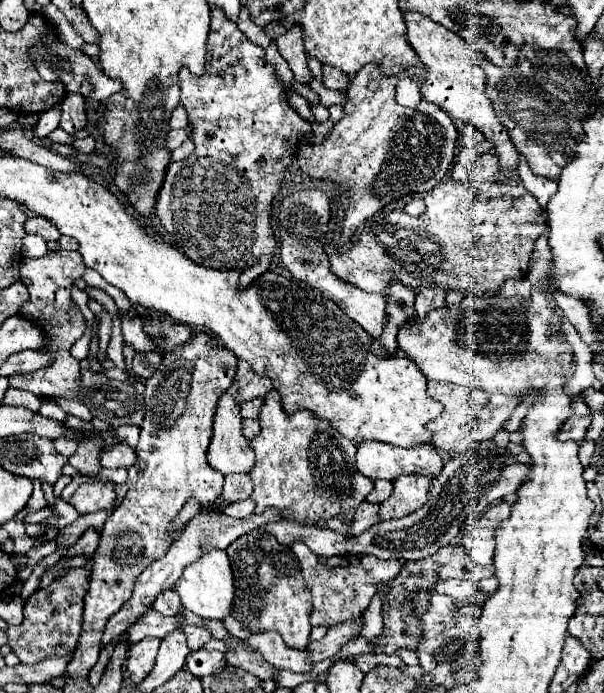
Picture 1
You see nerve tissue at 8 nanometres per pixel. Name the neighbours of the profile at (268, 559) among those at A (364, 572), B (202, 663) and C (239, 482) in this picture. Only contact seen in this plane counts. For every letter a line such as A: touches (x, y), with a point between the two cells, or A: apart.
A: touches (304, 582)
B: apart
C: apart

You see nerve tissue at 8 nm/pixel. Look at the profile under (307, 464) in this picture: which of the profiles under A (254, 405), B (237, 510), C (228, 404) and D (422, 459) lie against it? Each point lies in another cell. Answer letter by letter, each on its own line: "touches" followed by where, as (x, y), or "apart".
A: touches (260, 407)
B: touches (255, 504)
C: touches (255, 455)
D: touches (355, 466)

